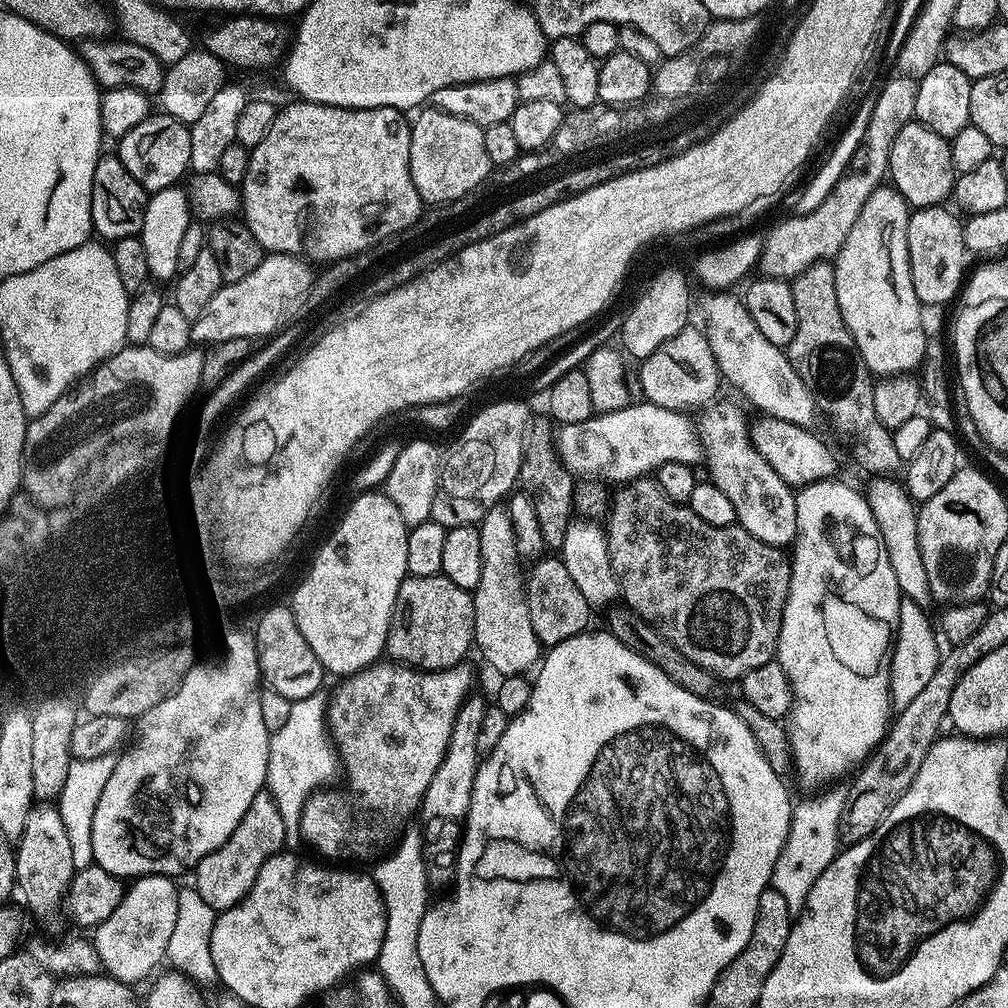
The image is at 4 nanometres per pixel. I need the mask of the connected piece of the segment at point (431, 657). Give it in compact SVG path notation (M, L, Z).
M405 576L398 590L396 609L388 631L386 652L393 661L425 672L440 672L465 659L474 644L474 602L472 592L454 586L450 578L435 576Z

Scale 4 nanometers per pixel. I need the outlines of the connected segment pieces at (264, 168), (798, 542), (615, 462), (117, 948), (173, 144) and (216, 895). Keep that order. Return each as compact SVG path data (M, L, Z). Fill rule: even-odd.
M295 102L281 107L276 113L266 138L258 142L258 146L250 149L250 170L246 170L246 178L242 185L242 219L247 224L250 234L258 238L265 253L281 252L287 256L307 258L309 261L333 262L354 256L367 248L374 248L384 238L404 232L419 218L422 201L414 186L414 178L410 174L410 120L398 108L335 108L329 104L309 104Z
M833 478L819 480L817 484L808 484L805 488L799 489L795 495L797 502L797 534L794 547L790 552L792 577L790 578L790 590L786 598L786 606L782 614L782 626L780 627L780 637L776 643L775 659L782 666L782 670L788 679L788 686L792 690L793 701L786 717L786 729L788 742L792 747L794 776L796 772L797 778L806 787L820 790L833 782L839 781L836 780L839 776L846 775L845 777L847 777L853 769L863 764L880 747L881 740L889 730L890 721L894 716L891 651L894 647L896 629L900 626L902 593L898 586L898 581L894 578L894 570L890 566L890 558L886 558L886 546L882 542L882 534L878 530L878 522L874 522L874 514L870 514L867 495L861 489L859 492L858 489L851 488L848 484L843 484L840 478Z
M647 400L640 403L629 403L622 410L594 414L586 422L563 425L557 435L557 452L561 460L575 474L588 474L590 478L604 476L608 480L627 484L631 480L643 479L655 473L658 466L666 462L682 462L683 464L699 465L702 460L700 439L693 421L688 421L683 411L667 409Z
M142 876L133 879L127 885L122 902L118 902L118 910L96 925L96 953L101 969L107 975L129 986L136 986L139 980L147 981L160 963L165 963L170 934L173 933L178 917L180 888L176 883L171 876Z
M149 114L142 122L138 122L138 126L134 126L134 130L118 140L118 155L122 166L134 174L134 178L149 194L179 185L190 168L191 127L178 118L157 115Z
M268 791L259 792L250 802L246 814L242 814L242 822L234 826L234 834L218 850L206 854L196 864L194 875L195 890L202 896L203 901L219 914L225 912L230 906L239 904L241 898L258 878L258 870L262 870L262 862L266 862L285 847L284 823L282 814L278 814L278 806Z

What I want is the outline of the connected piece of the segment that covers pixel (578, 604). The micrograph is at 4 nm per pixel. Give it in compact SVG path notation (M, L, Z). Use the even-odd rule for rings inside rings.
M556 554L548 555L535 561L537 564L532 574L530 572L526 578L530 626L534 626L534 634L545 649L553 648L558 642L566 642L566 638L574 638L579 632L585 631L589 627L588 619L594 616L594 609L588 605L586 598L582 598L563 559Z

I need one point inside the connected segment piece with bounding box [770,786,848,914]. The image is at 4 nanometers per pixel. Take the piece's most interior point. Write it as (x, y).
(812, 842)

